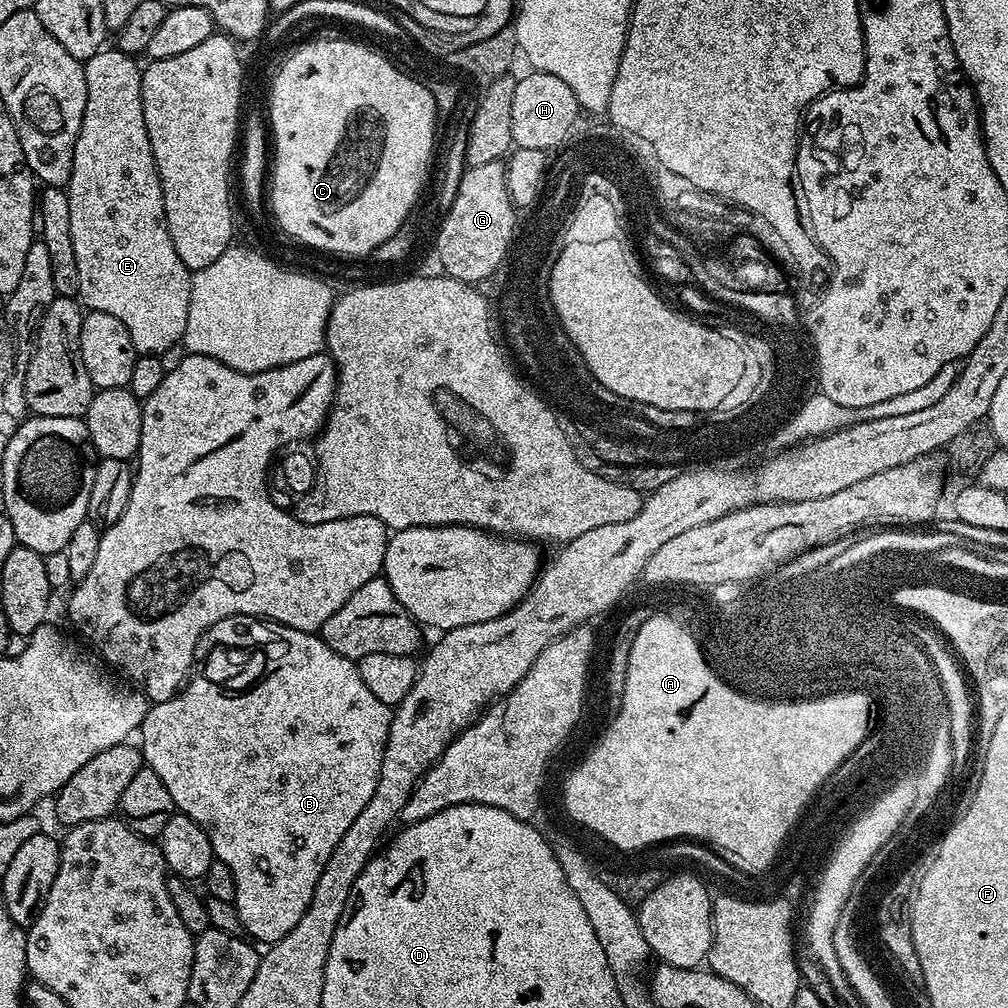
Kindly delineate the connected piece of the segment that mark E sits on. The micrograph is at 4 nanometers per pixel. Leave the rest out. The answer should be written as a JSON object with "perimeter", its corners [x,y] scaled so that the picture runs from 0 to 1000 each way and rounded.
{"perimeter":[[[107,46],[88,60],[82,61],[85,73],[85,109],[81,117],[79,132],[73,145],[73,165],[65,184],[67,199],[69,200],[69,240],[73,240],[73,256],[77,256],[77,280],[79,281],[78,297],[84,307],[101,312],[110,312],[117,315],[125,327],[129,327],[129,339],[133,339],[136,350],[145,353],[160,353],[165,347],[178,342],[183,336],[185,315],[188,312],[188,292],[190,291],[190,270],[177,256],[177,248],[173,248],[173,240],[169,236],[169,228],[165,220],[163,207],[163,193],[161,181],[153,161],[153,153],[149,145],[149,137],[145,129],[145,117],[141,113],[141,67],[135,64],[136,61],[124,52]]]}

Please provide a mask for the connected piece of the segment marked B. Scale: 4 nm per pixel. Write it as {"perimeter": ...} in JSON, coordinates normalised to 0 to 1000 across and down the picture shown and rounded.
{"perimeter":[[[282,622],[280,633],[282,639],[276,644],[276,657],[266,672],[259,673],[250,680],[248,688],[236,688],[232,692],[222,694],[222,690],[218,690],[218,687],[210,683],[210,679],[191,670],[171,692],[160,698],[151,698],[137,723],[137,738],[143,747],[143,757],[153,764],[153,768],[157,768],[157,772],[161,772],[165,784],[169,784],[169,792],[173,792],[175,797],[175,806],[192,812],[192,815],[196,815],[196,819],[200,819],[200,823],[204,823],[208,831],[211,850],[228,859],[228,867],[232,867],[234,880],[234,903],[241,917],[241,924],[251,934],[279,933],[308,899],[308,891],[312,887],[315,867],[319,867],[319,859],[323,859],[323,851],[327,851],[339,827],[347,823],[347,815],[355,812],[359,800],[367,796],[367,788],[371,788],[371,780],[377,771],[381,751],[381,737],[389,715],[386,699],[367,688],[363,677],[359,677],[356,662],[339,649],[327,645],[327,641],[323,641],[323,637],[317,634],[314,628]]]}

